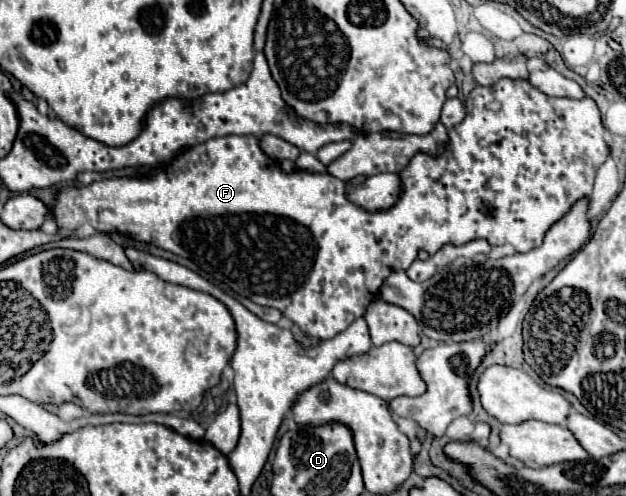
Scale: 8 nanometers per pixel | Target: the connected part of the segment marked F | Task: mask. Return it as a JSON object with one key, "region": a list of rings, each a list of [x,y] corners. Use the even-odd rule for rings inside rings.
{"region":[[[500,79],[498,83],[490,85],[490,87],[474,87],[470,91],[470,95],[464,101],[466,105],[466,119],[462,123],[458,123],[456,127],[450,129],[450,141],[446,144],[446,149],[442,155],[432,157],[424,151],[418,151],[410,163],[398,173],[400,175],[400,197],[398,201],[390,207],[390,209],[382,209],[382,211],[366,211],[358,205],[354,205],[352,201],[346,199],[344,193],[344,185],[340,179],[328,175],[328,173],[310,173],[310,171],[294,170],[292,173],[284,173],[280,169],[280,165],[272,159],[268,159],[268,155],[264,155],[264,151],[258,145],[258,139],[254,135],[226,135],[226,137],[216,137],[210,139],[206,143],[200,143],[196,147],[192,147],[190,151],[184,151],[180,157],[176,157],[172,161],[172,169],[170,165],[160,169],[158,175],[154,177],[114,177],[114,179],[102,179],[96,181],[92,185],[86,187],[64,187],[62,193],[56,199],[56,205],[52,209],[54,219],[60,227],[60,231],[76,231],[82,223],[90,223],[96,231],[118,231],[124,235],[130,235],[138,241],[144,243],[152,243],[158,245],[166,251],[172,251],[180,257],[188,257],[194,263],[198,263],[202,269],[206,269],[206,273],[210,277],[214,277],[220,283],[226,283],[234,293],[248,297],[250,301],[258,303],[258,305],[266,305],[266,307],[274,307],[278,311],[282,311],[294,325],[298,325],[300,329],[306,331],[308,337],[318,337],[318,339],[332,339],[334,335],[338,335],[340,331],[344,331],[352,321],[356,321],[358,317],[364,315],[364,311],[368,309],[368,303],[372,303],[372,299],[376,299],[380,285],[384,283],[384,279],[392,273],[392,271],[400,271],[400,269],[408,269],[412,261],[416,261],[418,251],[424,249],[430,255],[434,255],[436,251],[440,251],[440,247],[444,245],[464,245],[472,239],[486,239],[490,245],[506,245],[510,243],[518,253],[526,253],[534,247],[540,247],[548,227],[552,227],[552,223],[560,221],[578,199],[588,199],[592,195],[592,183],[596,177],[596,171],[600,169],[600,165],[606,161],[608,157],[608,145],[604,143],[604,127],[600,123],[600,111],[598,105],[594,103],[594,99],[584,97],[584,99],[562,99],[562,97],[550,97],[544,95],[542,91],[534,89],[526,79]],[[498,103],[500,109],[492,111],[490,105]]]}

